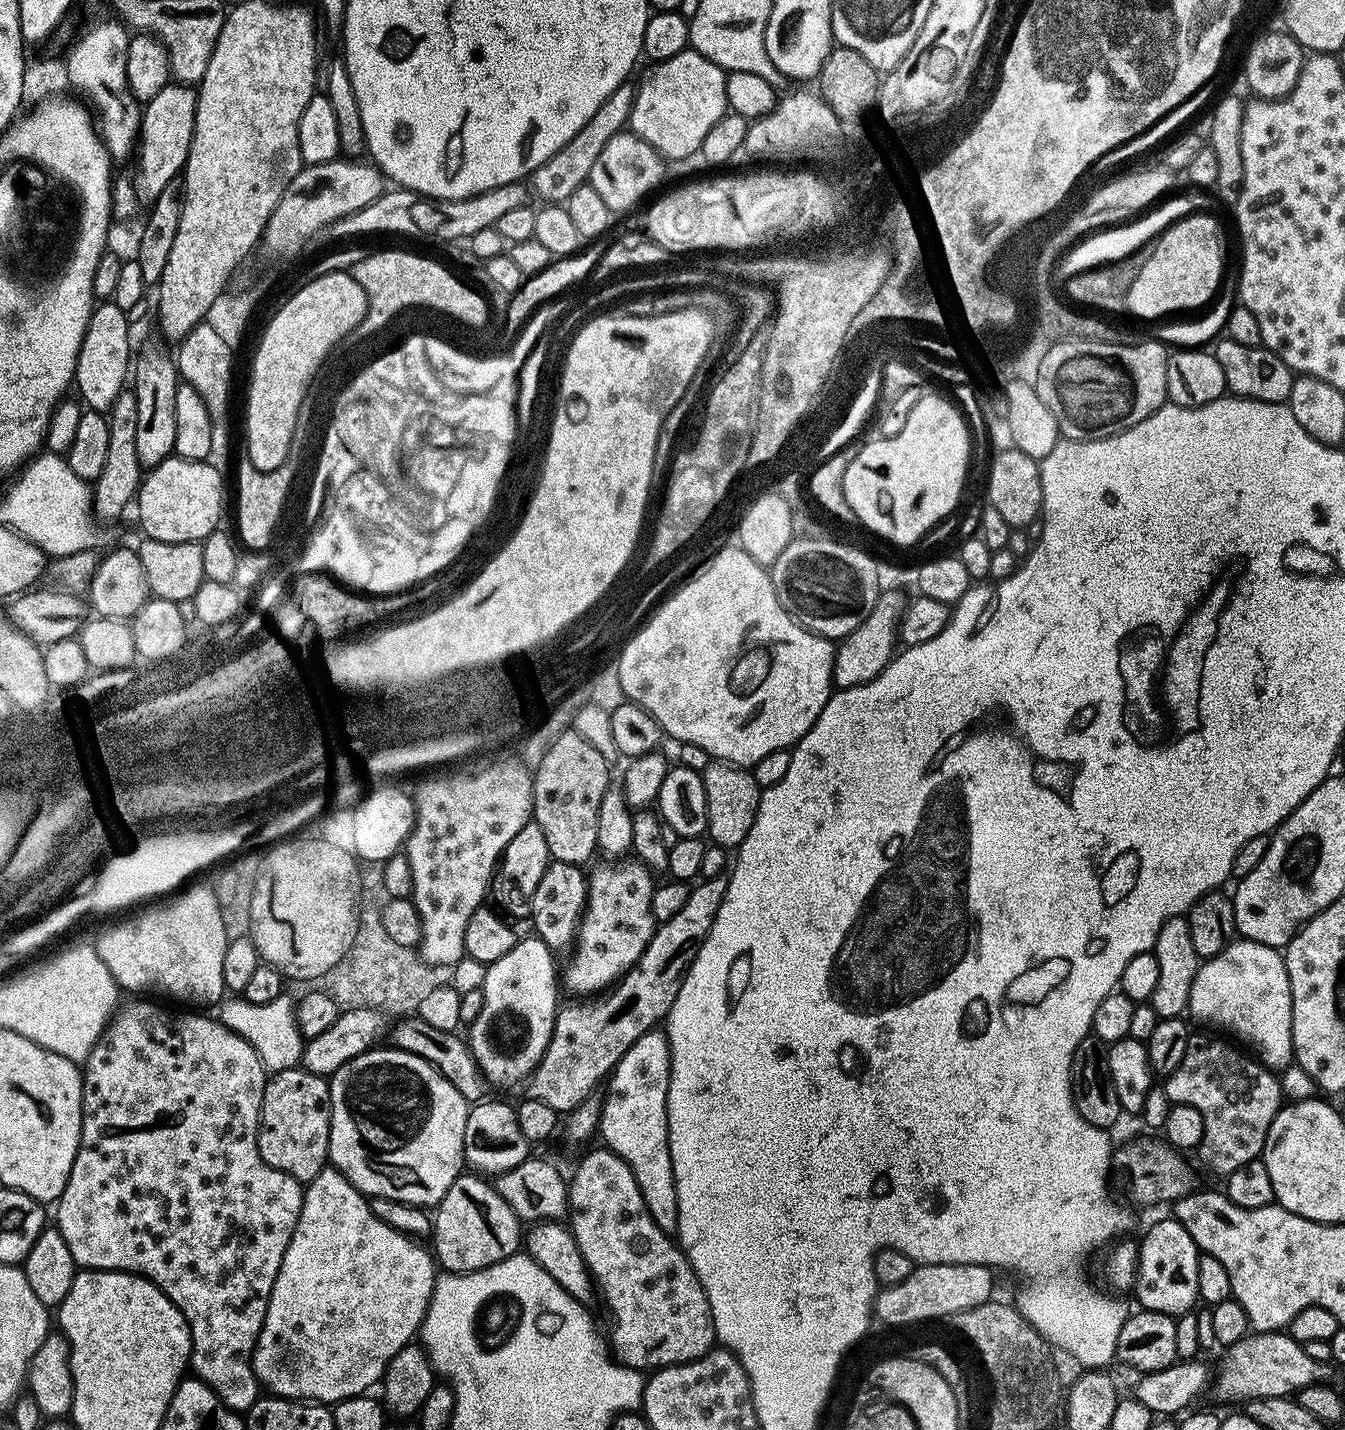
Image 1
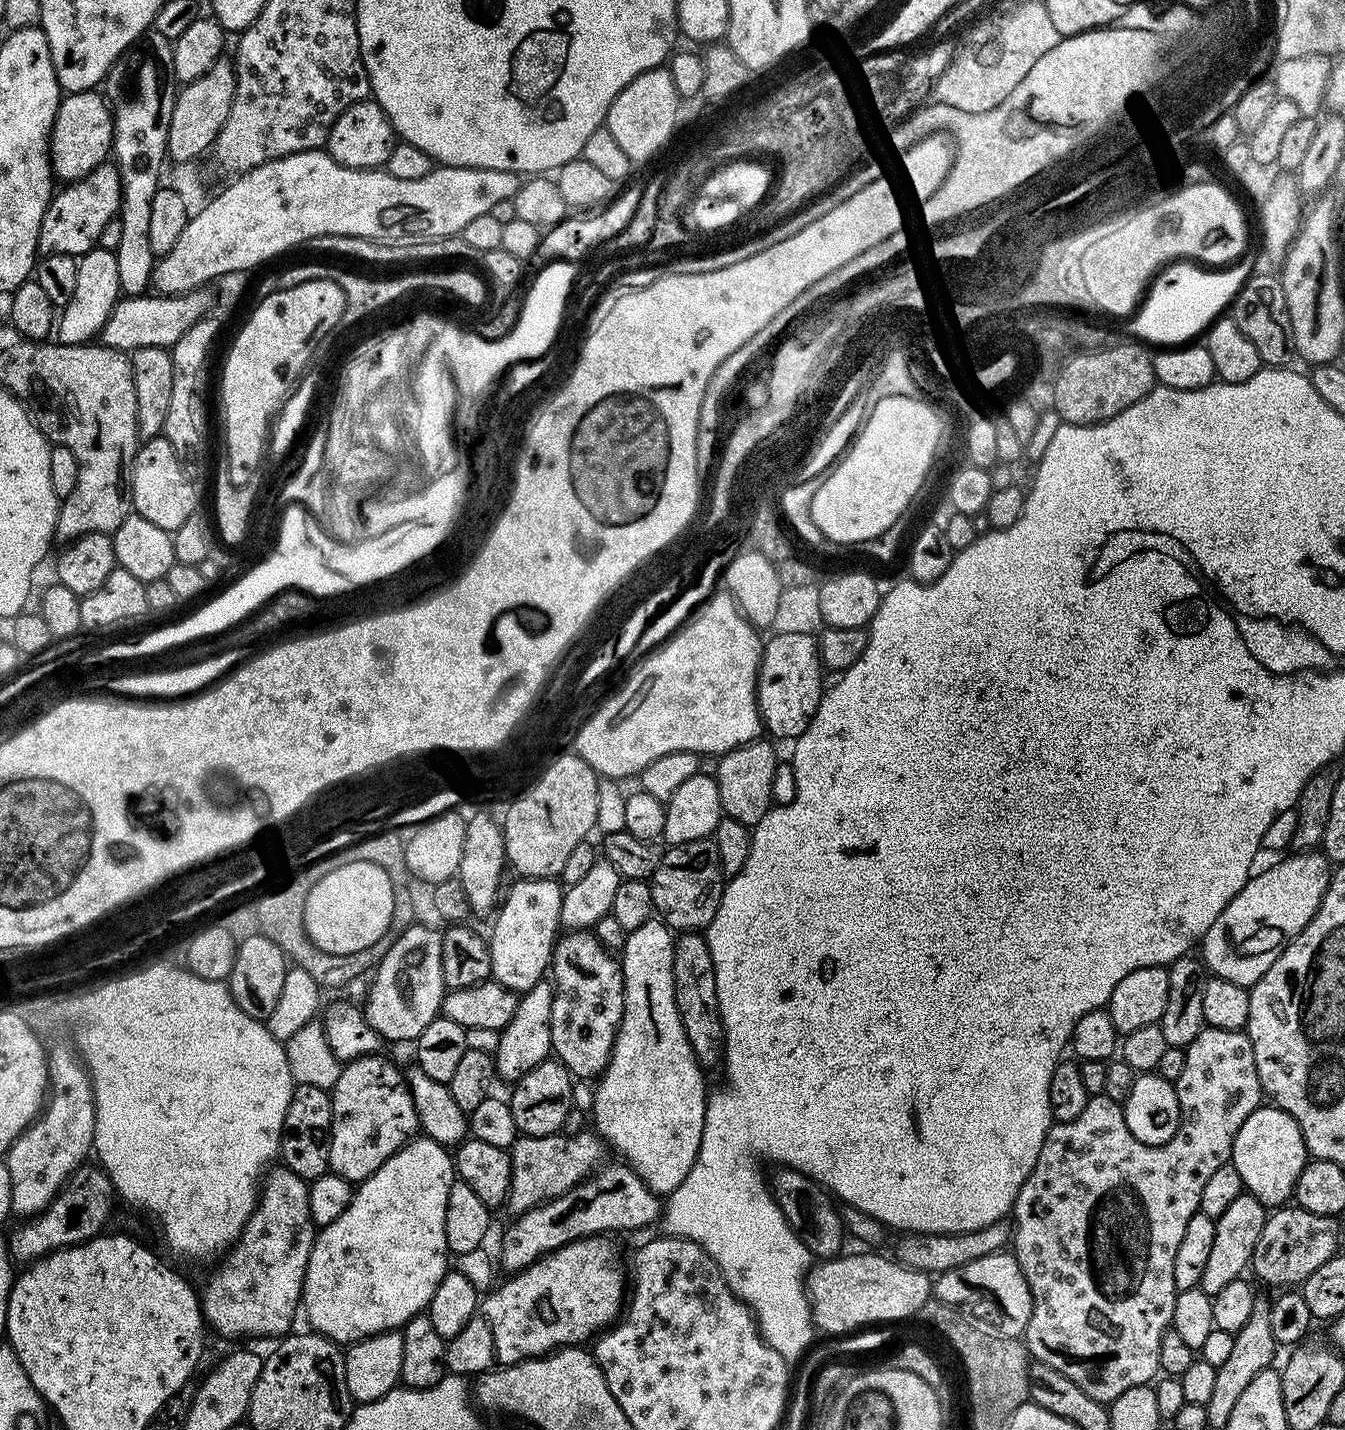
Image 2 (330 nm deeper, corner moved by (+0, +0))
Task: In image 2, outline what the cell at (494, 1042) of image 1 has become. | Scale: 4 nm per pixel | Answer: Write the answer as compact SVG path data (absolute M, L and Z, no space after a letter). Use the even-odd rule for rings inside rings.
M520 878L512 889L507 889L492 924L492 936L487 937L492 963L491 979L497 980L502 986L517 994L529 992L540 980L545 979L552 963L552 949L556 946L558 933L561 931L560 907L563 904L564 892L555 879L529 880Z

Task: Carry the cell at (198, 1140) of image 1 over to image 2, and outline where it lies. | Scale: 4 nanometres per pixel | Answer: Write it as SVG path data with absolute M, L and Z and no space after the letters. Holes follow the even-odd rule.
M277 1166L263 1177L258 1192L258 1203L252 1216L245 1222L244 1229L235 1244L223 1257L224 1264L217 1263L212 1277L208 1280L204 1292L199 1293L200 1306L209 1329L220 1336L229 1336L240 1340L243 1336L276 1336L283 1338L293 1331L292 1323L302 1304L304 1294L304 1275L310 1258L312 1241L316 1239L317 1229L310 1218L309 1181L288 1168Z

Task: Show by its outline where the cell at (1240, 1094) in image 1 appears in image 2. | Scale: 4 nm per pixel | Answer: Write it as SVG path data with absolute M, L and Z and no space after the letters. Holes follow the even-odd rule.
M1204 1027L1198 1034L1198 1038L1194 1038L1194 1042L1190 1042L1188 1047L1184 1049L1186 1054L1186 1070L1182 1070L1182 1078L1175 1081L1176 1093L1178 1094L1178 1102L1180 1103L1180 1125L1174 1134L1174 1138L1170 1138L1170 1142L1166 1142L1162 1146L1146 1146L1142 1142L1138 1142L1138 1138L1134 1138L1134 1134L1130 1134L1130 1126L1126 1126L1126 1118L1121 1104L1114 1102L1110 1097L1090 1096L1086 1102L1086 1108L1082 1114L1078 1115L1074 1121L1053 1123L1048 1129L1046 1138L1042 1142L1042 1150L1038 1154L1038 1162L1034 1162L1034 1170L1026 1178L1026 1182L1022 1182L1022 1190L1018 1190L1018 1198L1012 1203L1010 1213L1011 1223L1014 1225L1012 1239L1010 1241L1011 1251L1014 1253L1018 1266L1021 1267L1022 1274L1025 1275L1026 1282L1029 1283L1030 1294L1032 1295L1032 1313L1030 1314L1029 1324L1025 1328L1022 1337L1024 1346L1028 1350L1029 1357L1037 1364L1045 1364L1054 1370L1058 1370L1058 1374L1066 1374L1066 1378L1070 1378L1070 1382L1075 1382L1076 1385L1082 1386L1082 1390L1086 1390L1086 1394L1090 1394L1090 1398L1094 1398L1098 1403L1105 1406L1111 1405L1112 1401L1116 1400L1122 1394L1126 1394L1126 1390L1130 1390L1134 1386L1142 1386L1143 1384L1151 1385L1157 1379L1158 1373L1161 1371L1160 1366L1160 1343L1165 1332L1169 1331L1174 1318L1174 1302L1176 1301L1176 1283L1174 1282L1174 1254L1178 1254L1178 1246L1182 1242L1182 1233L1186 1231L1186 1222L1190 1222L1190 1218L1200 1211L1200 1195L1202 1194L1202 1186L1206 1186L1210 1174L1214 1174L1214 1170L1218 1170L1218 1166L1229 1163L1232 1159L1232 1139L1238 1134L1238 1130L1242 1126L1242 1122L1246 1122L1246 1118L1250 1118L1250 1114L1254 1114L1256 1109L1262 1104L1262 1089L1260 1079L1258 1078L1258 1066L1254 1062L1254 1050L1252 1043L1248 1037L1247 1031L1244 1030L1218 1030L1217 1028Z

